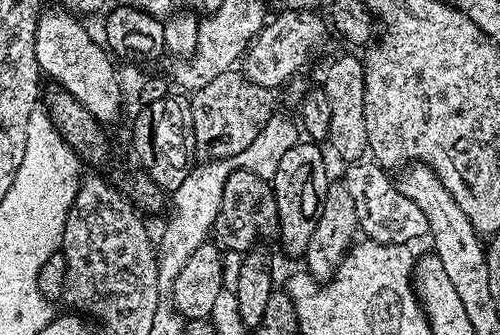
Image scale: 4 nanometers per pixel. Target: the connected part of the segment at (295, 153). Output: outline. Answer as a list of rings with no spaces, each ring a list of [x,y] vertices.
[[[297,140],[283,152],[283,158],[271,174],[275,219],[281,246],[297,260],[304,259],[311,244],[311,236],[315,236],[315,228],[321,219],[321,205],[331,185],[329,170],[325,167],[325,154],[320,148],[322,147],[316,141]]]

